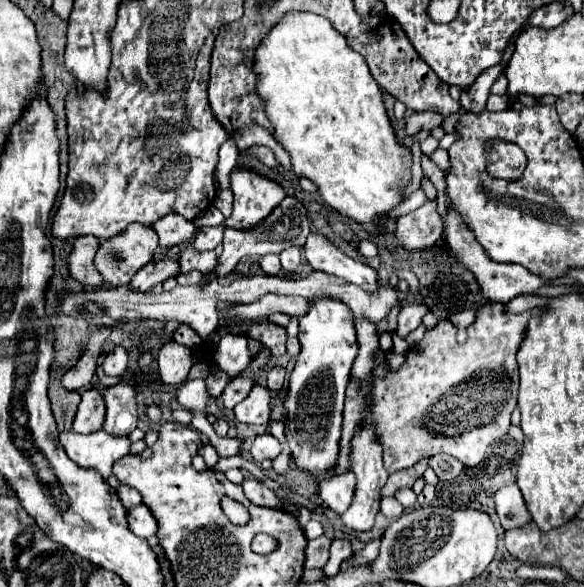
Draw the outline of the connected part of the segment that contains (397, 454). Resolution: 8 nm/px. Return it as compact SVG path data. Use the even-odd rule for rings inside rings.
M484 303L484 305L476 311L476 321L468 327L468 341L466 341L466 343L460 345L460 343L456 341L456 327L454 327L450 321L442 319L434 329L428 329L428 331L426 331L424 339L422 339L418 345L414 345L414 347L410 349L410 355L406 353L406 361L402 363L402 367L400 367L398 371L390 371L384 379L380 379L380 377L372 377L372 379L370 379L370 391L368 391L368 395L364 395L356 383L348 383L348 389L346 389L346 405L344 405L344 423L342 423L342 437L340 437L340 453L338 453L338 461L336 461L334 469L332 469L332 473L334 473L334 475L342 475L342 473L348 473L348 471L350 471L352 437L354 437L354 433L356 433L356 429L358 429L360 425L372 425L372 427L376 429L376 441L378 441L378 443L382 445L382 449L384 449L384 467L386 467L388 473L396 473L396 471L408 469L408 467L416 465L418 461L428 459L428 457L432 457L432 455L436 455L436 453L452 455L452 457L456 457L458 461L462 461L464 467L474 469L474 467L482 461L482 457L484 457L488 445L490 445L492 441L502 439L502 437L508 433L508 429L510 429L510 415L512 415L512 411L514 411L514 407L516 407L516 397L518 397L518 365L516 365L516 351L518 351L520 341L522 341L522 337L524 337L524 329L526 329L528 319L534 317L536 313L540 313L540 309L534 309L534 311L528 311L528 313L520 313L520 315L510 315L510 313L504 311L504 305L500 305L500 303Z

